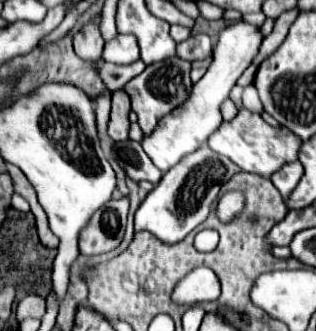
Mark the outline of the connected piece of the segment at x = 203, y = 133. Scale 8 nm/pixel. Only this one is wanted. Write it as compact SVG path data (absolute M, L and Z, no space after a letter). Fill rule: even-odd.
M242 20L230 24L228 28L224 28L218 34L218 44L214 48L214 62L210 64L208 72L194 84L192 96L180 108L174 108L168 116L164 116L158 122L152 136L142 140L144 152L150 156L150 160L162 172L168 172L186 154L190 154L190 152L198 150L200 146L204 146L208 142L210 134L216 132L216 128L222 124L220 106L228 98L232 86L242 76L242 72L252 64L254 56L260 50L262 40L264 40L264 34L262 34L260 26L254 26L254 24L248 24L248 22L242 22Z

